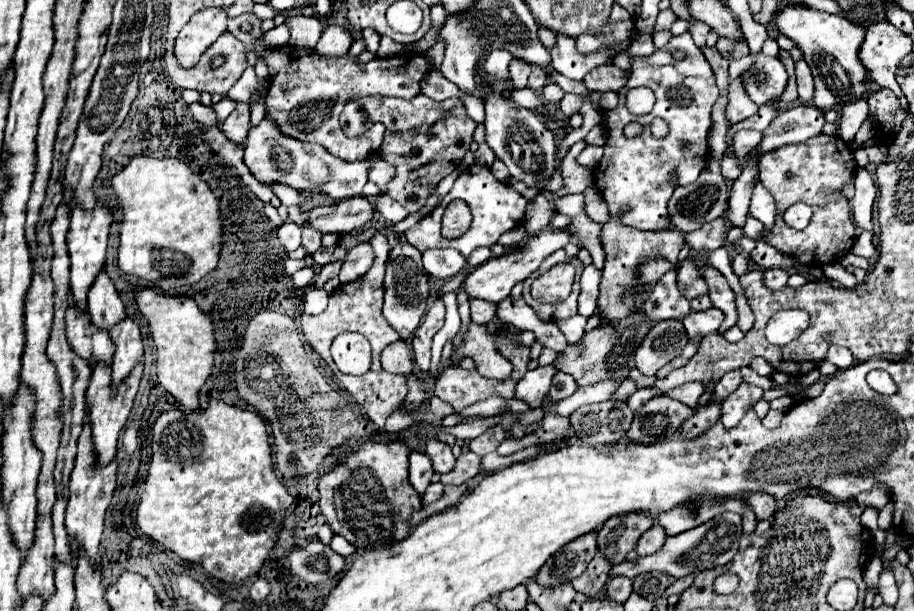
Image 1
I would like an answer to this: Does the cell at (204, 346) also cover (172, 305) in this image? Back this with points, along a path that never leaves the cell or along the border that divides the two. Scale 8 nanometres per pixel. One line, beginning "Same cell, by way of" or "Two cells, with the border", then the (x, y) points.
Same cell, by way of (194, 323)

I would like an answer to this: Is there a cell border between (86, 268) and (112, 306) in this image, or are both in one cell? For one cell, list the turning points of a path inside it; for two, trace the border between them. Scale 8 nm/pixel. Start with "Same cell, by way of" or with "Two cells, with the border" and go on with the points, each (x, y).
Two cells, with the border (87, 313), (88, 294), (91, 293), (92, 286), (95, 285), (96, 278), (99, 277), (99, 275), (103, 273), (103, 271), (107, 270)

